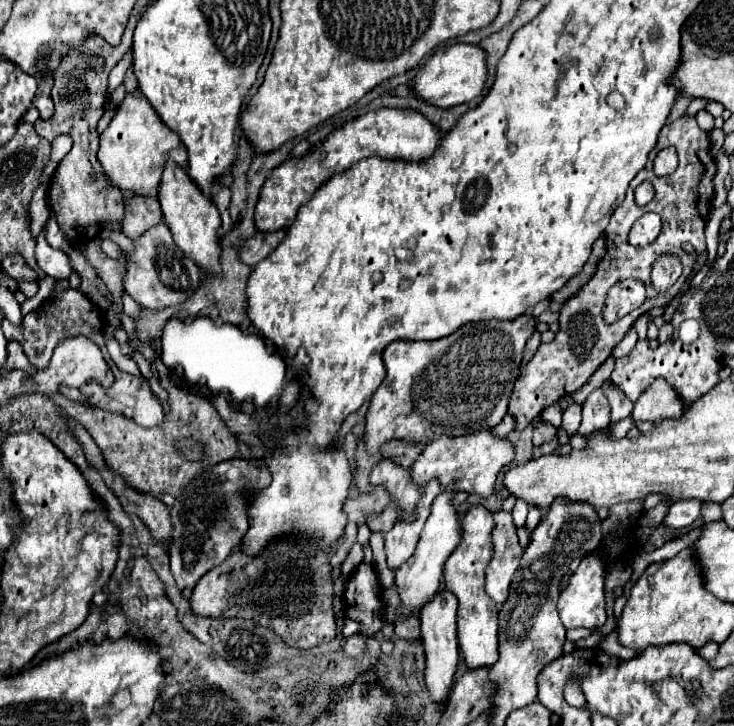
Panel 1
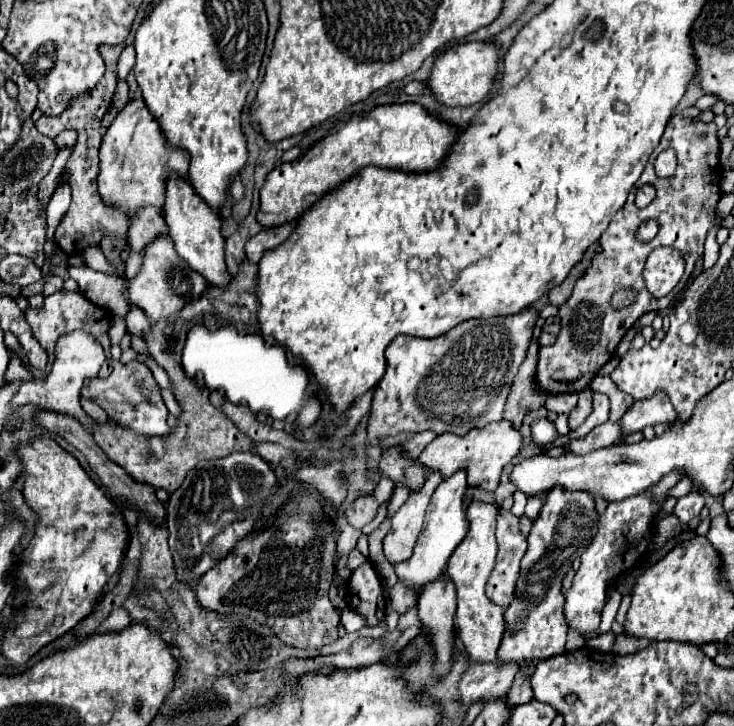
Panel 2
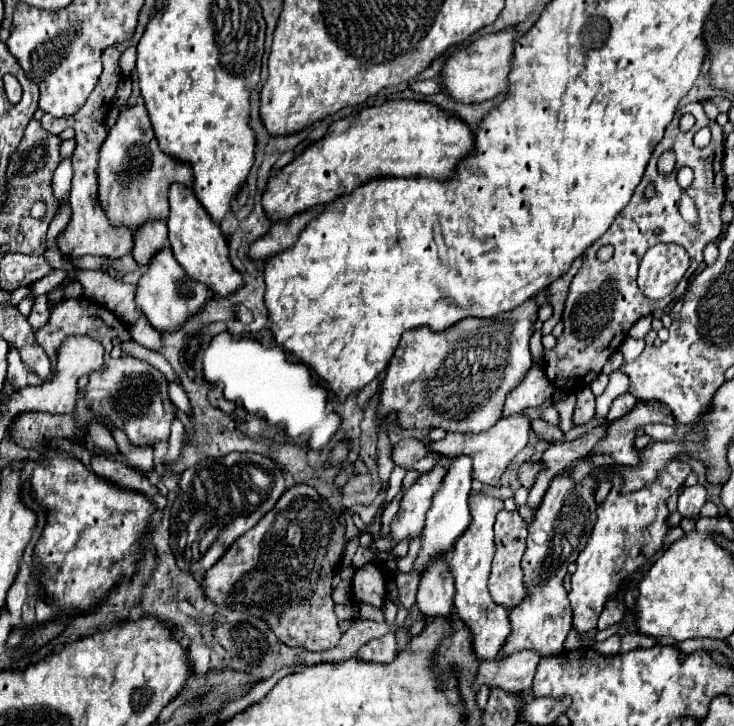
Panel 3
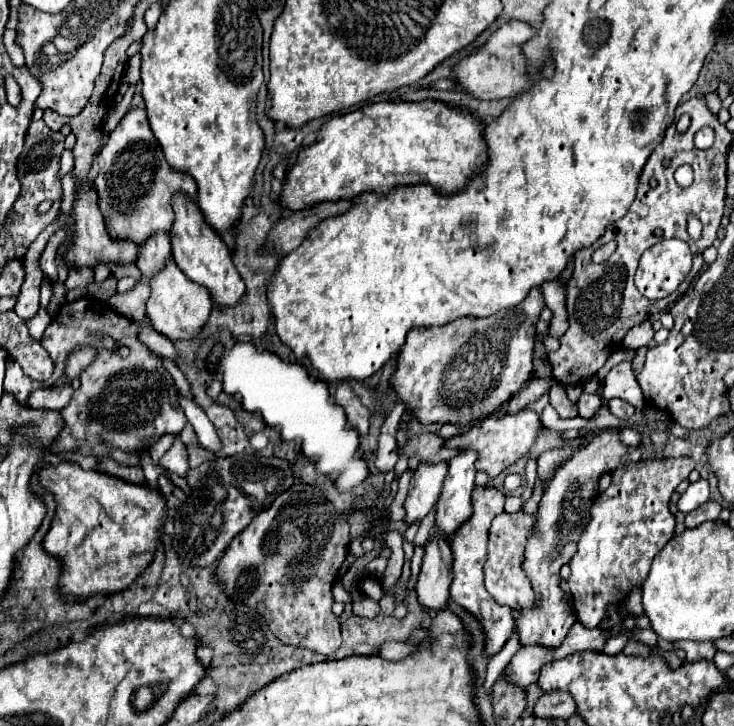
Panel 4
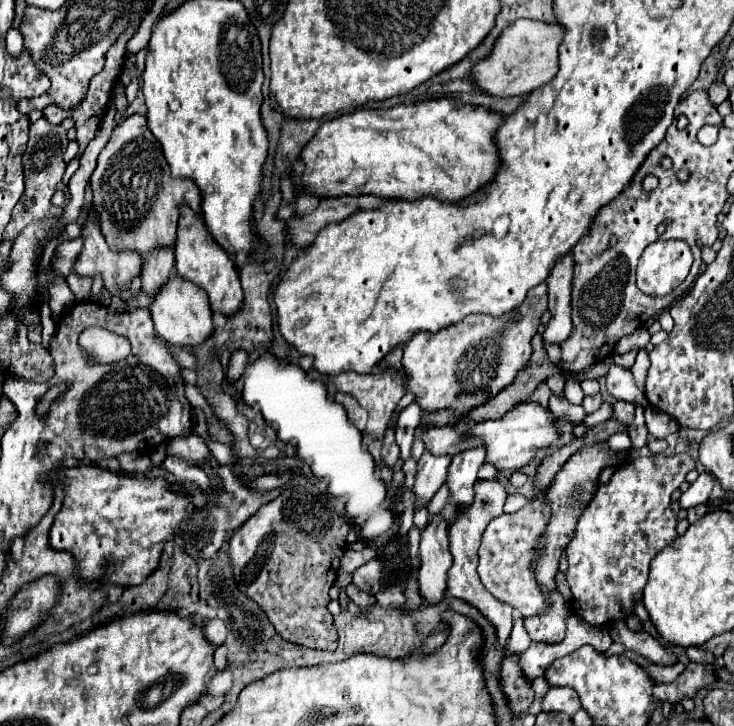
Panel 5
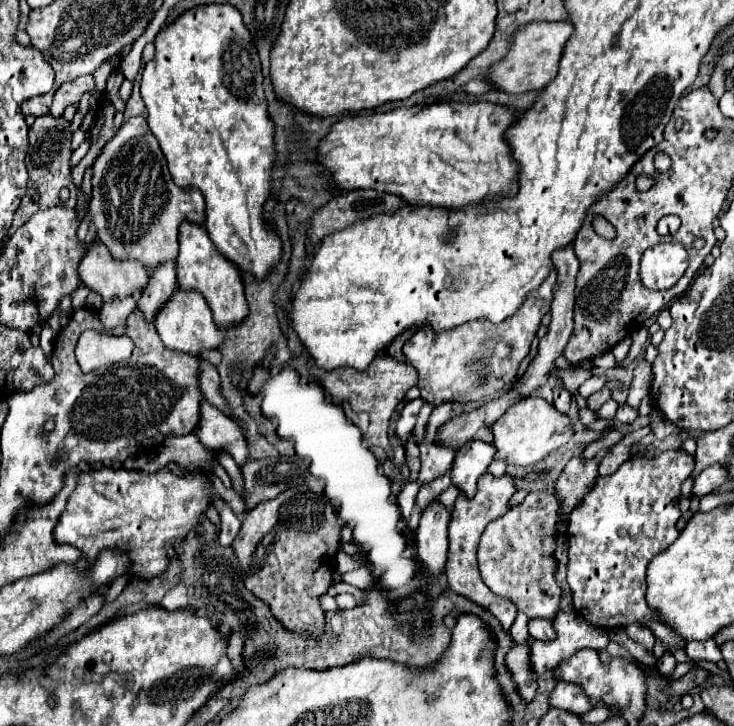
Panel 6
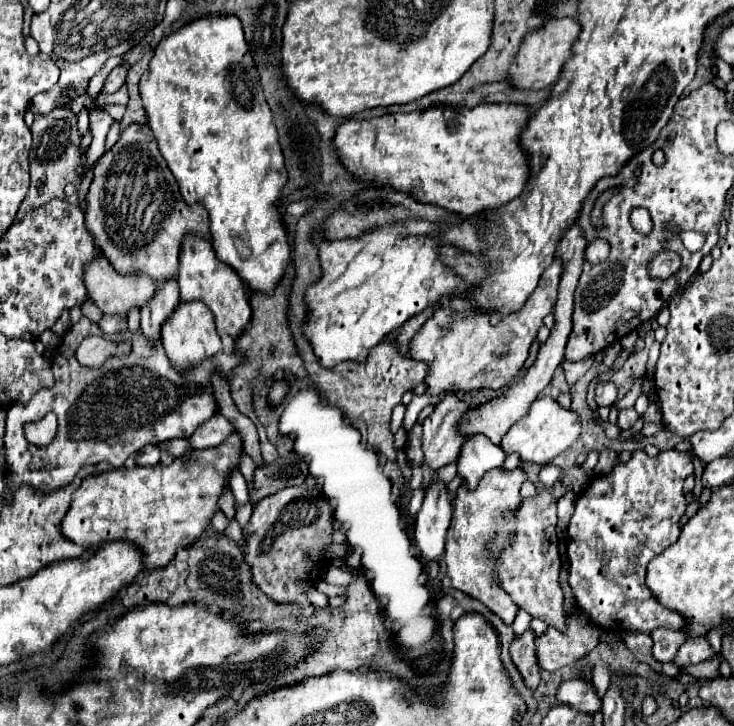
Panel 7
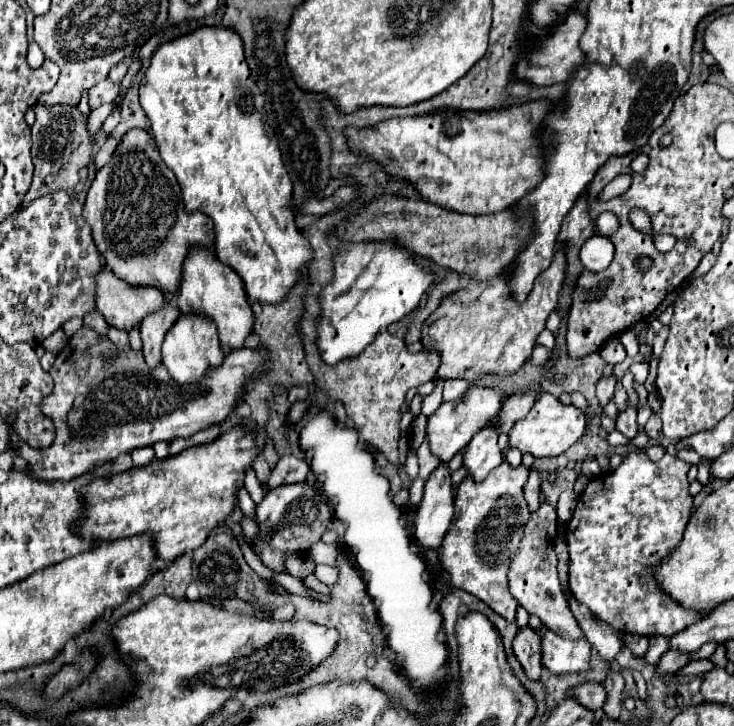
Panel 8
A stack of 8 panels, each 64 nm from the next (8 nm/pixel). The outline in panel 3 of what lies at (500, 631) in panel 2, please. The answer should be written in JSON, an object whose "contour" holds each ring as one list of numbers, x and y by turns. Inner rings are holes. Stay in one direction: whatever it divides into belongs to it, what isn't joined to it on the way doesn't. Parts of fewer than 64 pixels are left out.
{"contour":[[474,494,468,500,470,504,470,514,472,514,472,522,470,526,464,530,464,534,454,542,452,552,448,556,448,564,454,576,454,586,456,586,456,594,454,594,454,606,458,610,458,616,470,626,472,634,474,634,474,652,480,660,494,660,498,656,498,652,502,650,506,638,512,632,510,626,510,616,508,610,504,606,496,606,494,600,490,600,488,588,486,588,486,580,488,580,488,568,494,556,494,518,496,514,504,508,504,502,500,498,492,498,486,494]]}

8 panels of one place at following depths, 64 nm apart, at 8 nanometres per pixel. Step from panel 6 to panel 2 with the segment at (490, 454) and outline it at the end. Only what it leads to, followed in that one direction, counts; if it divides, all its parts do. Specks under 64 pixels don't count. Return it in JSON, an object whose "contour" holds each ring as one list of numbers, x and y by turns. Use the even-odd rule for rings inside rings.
{"contour":[[460,468,452,476,444,478,444,482,436,488,432,502,426,510,424,528,422,528,422,534,418,536,414,554,410,556,410,560,406,560,402,564,394,564,398,578,404,580,414,590,420,590,424,584,438,578,444,572,444,566,446,566,450,554,454,552,454,548,460,544,460,540,464,540,466,530,468,530,468,518,466,518,466,512,464,512,466,490,468,490,468,482,466,482,464,468]]}

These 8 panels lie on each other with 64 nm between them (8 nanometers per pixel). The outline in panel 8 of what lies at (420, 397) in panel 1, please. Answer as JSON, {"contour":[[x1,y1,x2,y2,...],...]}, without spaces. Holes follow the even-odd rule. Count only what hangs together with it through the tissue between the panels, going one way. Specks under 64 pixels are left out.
{"contour":[[558,246,552,264,536,278,524,302,512,296,508,282,480,282,476,278,466,280,460,290,448,294,422,330,422,344,442,354,438,376,476,380,480,374,506,376,516,372,530,358,536,338,546,328,550,312,558,306,566,266,566,246]]}

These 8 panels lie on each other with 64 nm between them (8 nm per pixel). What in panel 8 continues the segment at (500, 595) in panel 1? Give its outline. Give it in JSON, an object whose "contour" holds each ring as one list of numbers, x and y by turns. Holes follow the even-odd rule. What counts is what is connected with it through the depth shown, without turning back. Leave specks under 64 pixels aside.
{"contour":[[542,502,540,508,532,512,528,526,524,526,524,540,520,544,520,552,516,552,516,556,512,558,508,572,510,592,518,600,518,604,522,604,530,614,536,614,548,630,554,630,558,636,566,640,582,640,584,632,578,620,574,618,572,610,568,608,566,596,562,594,558,582,554,540,556,540,556,510,548,502]]}

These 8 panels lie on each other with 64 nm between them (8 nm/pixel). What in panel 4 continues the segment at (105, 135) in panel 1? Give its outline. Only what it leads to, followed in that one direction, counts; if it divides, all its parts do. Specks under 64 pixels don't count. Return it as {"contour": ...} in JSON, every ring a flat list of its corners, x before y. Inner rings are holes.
{"contour":[[140,108,130,110,116,130,110,132,96,164,98,174,92,184,98,194,98,206,104,214,106,230,114,240,130,240,136,246,144,246,154,232,170,232,174,224,172,198,182,192,190,200,196,200,198,194,192,176,170,170,162,148,148,126,146,110]]}

